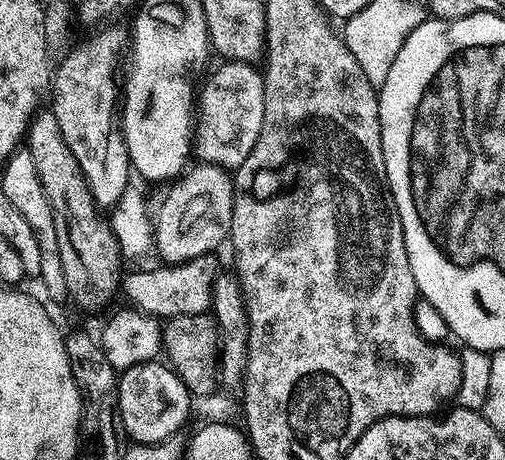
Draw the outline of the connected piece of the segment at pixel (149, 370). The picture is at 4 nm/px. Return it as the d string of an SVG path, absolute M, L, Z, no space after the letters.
M147 360L145 364L135 364L119 373L120 389L118 398L120 399L120 413L124 423L124 434L129 441L137 444L161 444L163 440L171 440L177 435L176 431L188 420L188 411L192 408L194 397L188 388L178 378L178 374L167 363Z

